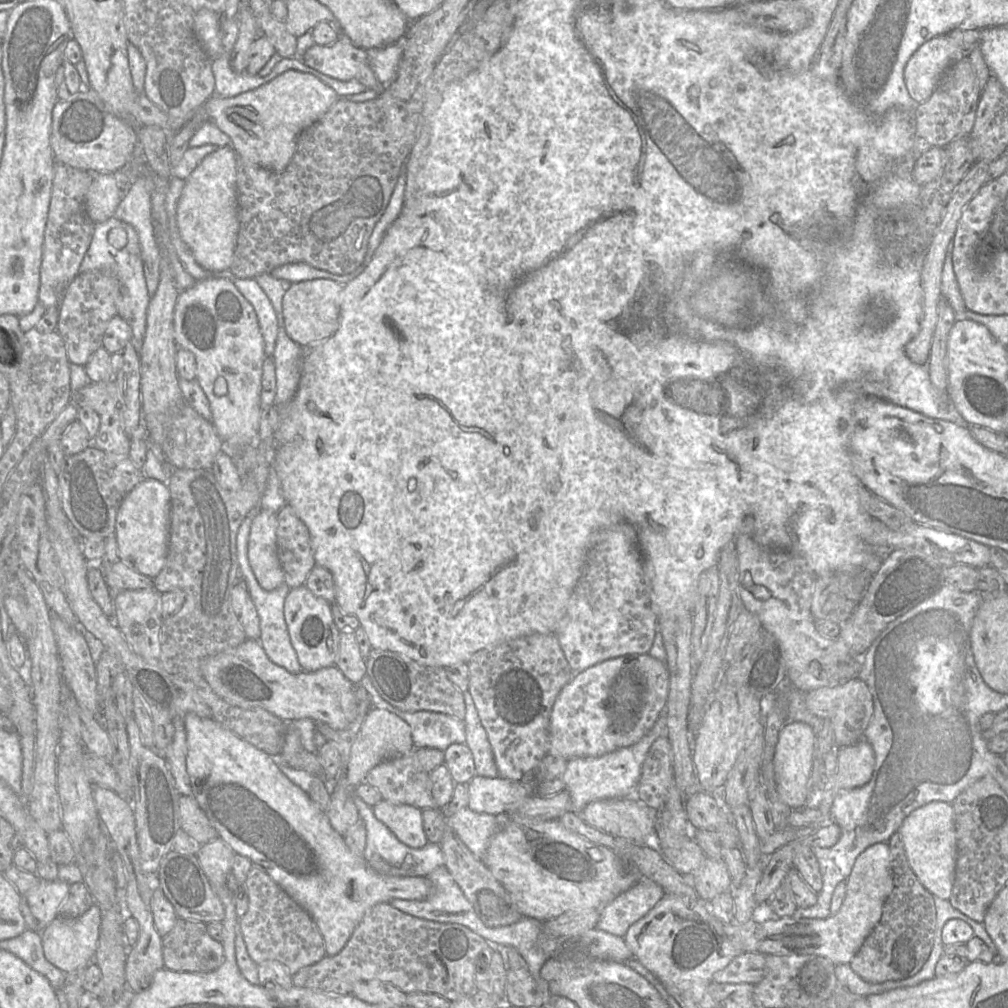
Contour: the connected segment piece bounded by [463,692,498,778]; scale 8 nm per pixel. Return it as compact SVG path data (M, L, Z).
M464 692L466 714L464 718L465 744L472 752L477 775L496 778L498 770L487 733L483 728L473 699L469 692Z

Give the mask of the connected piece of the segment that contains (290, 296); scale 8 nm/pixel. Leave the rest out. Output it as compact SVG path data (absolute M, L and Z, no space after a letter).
M329 279L291 284L282 300L284 325L288 336L302 347L312 347L331 337L340 325L340 295L344 285Z

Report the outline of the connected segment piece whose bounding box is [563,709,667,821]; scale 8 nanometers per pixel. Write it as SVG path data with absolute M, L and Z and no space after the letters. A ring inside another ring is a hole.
M663 709L663 711L660 713L660 715L658 716L655 724L653 725L653 727L647 732L647 734L638 742L636 742L635 744L629 746L629 747L625 747L625 748L621 748L618 749L616 751L607 753L605 755L599 756L599 757L583 757L583 758L573 758L568 760L568 764L563 776L563 780L564 780L564 784L565 784L565 790L570 794L571 797L571 811L576 813L576 815L579 815L579 813L591 802L593 801L597 801L597 800L603 800L603 799L612 799L615 797L630 797L634 800L636 800L641 806L647 807L648 809L650 809L650 811L654 814L655 816L655 821L656 821L656 816L658 811L656 809L650 808L648 807L643 801L640 800L640 798L638 797L637 793L636 793L636 786L638 784L640 775L641 775L641 769L642 769L642 765L643 762L645 760L645 757L647 755L647 752L649 750L649 748L651 747L651 745L653 744L653 742L655 742L656 739L658 739L661 736L667 736L667 726L666 726L666 717L665 715L663 715L665 709Z

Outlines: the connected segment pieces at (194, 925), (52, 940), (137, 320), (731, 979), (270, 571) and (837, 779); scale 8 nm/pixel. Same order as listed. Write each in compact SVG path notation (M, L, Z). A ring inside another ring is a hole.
M178 918L172 930L162 937L164 968L189 973L216 970L224 961L224 948L222 942L209 935L206 926L203 921Z
M94 904L78 917L56 917L41 931L43 951L46 959L64 973L85 968L95 956L101 926L101 913Z
M113 216L108 220L95 225L90 246L85 253L79 268L80 273L93 270L111 272L120 281L122 285L121 295L125 294L125 297L129 298L130 308L133 314L131 322L128 322L133 332L132 342L139 342L140 346L145 334L147 309L151 297L148 293L145 280L138 235L131 225L118 220ZM114 228L123 228L128 234L127 244L121 249L114 248L108 242L108 234L110 230Z
M744 952L731 960L722 970L712 977L714 983L756 985L765 974L766 955Z
M259 510L253 518L247 543L247 558L259 586L272 591L284 581L277 555L276 514Z
M864 739L856 744L837 749L836 775L825 780L820 788L817 809L822 813L830 811L832 802L842 789L853 789L865 785L871 778L875 755L872 746Z

